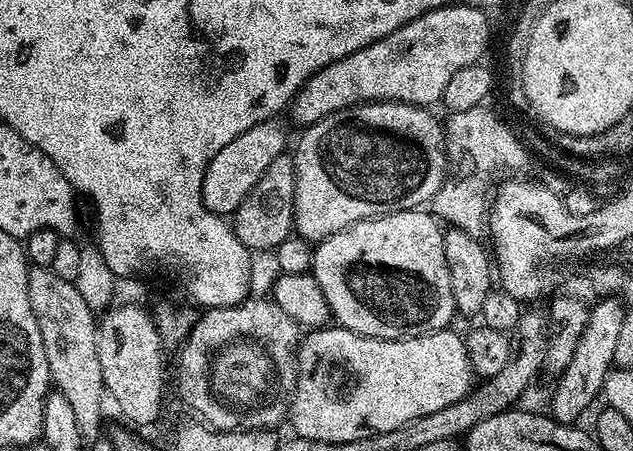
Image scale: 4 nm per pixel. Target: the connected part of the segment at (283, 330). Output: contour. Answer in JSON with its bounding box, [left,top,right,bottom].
[175,296,301,430]

